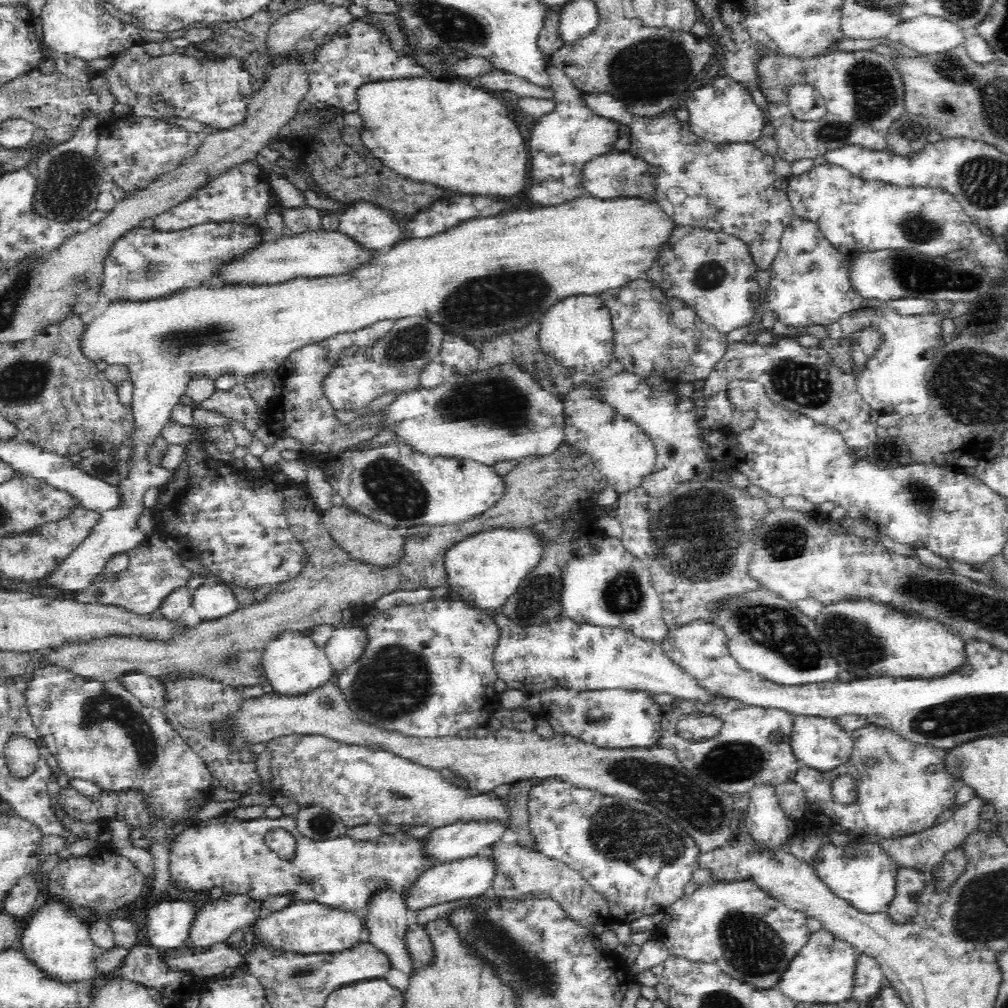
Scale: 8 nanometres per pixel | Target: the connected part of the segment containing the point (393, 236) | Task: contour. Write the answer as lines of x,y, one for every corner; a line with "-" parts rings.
359,201
339,216
338,231
368,252
390,248
400,241
400,226
386,208

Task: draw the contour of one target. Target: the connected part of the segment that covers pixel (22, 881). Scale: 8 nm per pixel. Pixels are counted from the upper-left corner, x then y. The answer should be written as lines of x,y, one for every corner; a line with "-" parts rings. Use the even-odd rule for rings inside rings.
24,874
18,878
18,882
8,890
2,908
10,916
14,916
19,921
28,917
40,894
38,882
34,874

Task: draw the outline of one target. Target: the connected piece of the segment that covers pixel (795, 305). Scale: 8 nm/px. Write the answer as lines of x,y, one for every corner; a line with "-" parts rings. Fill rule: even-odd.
794,215
784,227
780,239
780,248
769,268
771,272
770,286
768,286
767,302
772,312
782,324
794,328
810,328
821,324
824,327
834,324
844,314
864,307
865,298
854,289
850,279
852,258
847,253
840,252
820,231
816,221
806,220

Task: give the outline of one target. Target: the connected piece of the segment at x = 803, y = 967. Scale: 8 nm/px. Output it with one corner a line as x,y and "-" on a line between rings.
828,930
812,932
806,944
794,956
776,988
796,1004
843,1004
853,999
856,960
859,953
848,942
838,940

